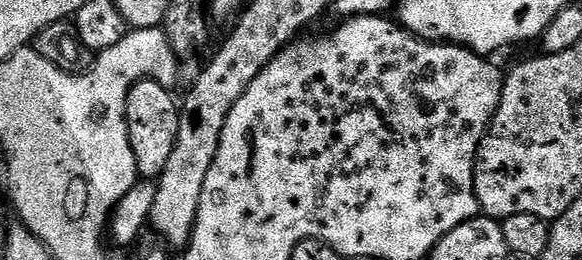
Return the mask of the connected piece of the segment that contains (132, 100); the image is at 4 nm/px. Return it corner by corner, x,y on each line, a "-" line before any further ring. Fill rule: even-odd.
144,80
137,83
127,97
129,144
133,148
140,179
159,179
161,172
165,172
169,155
173,152
173,144
177,140
180,103
171,94
174,93
168,87

